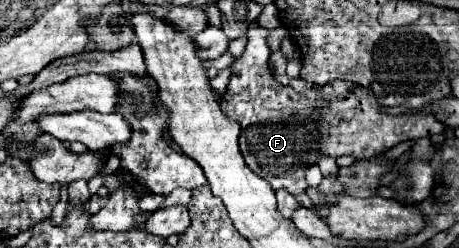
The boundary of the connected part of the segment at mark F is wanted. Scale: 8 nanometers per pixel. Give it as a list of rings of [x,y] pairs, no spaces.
[[[257,19],[249,25],[249,37],[247,37],[247,49],[245,53],[235,59],[233,63],[233,77],[229,81],[227,93],[223,97],[221,109],[229,119],[239,123],[241,135],[239,135],[239,149],[241,155],[251,171],[255,171],[261,179],[265,179],[271,187],[285,187],[289,193],[295,195],[299,205],[311,209],[313,203],[305,195],[305,169],[311,163],[317,163],[317,155],[351,155],[353,159],[371,159],[377,153],[385,153],[387,149],[395,147],[401,141],[411,141],[435,133],[443,133],[443,123],[431,119],[427,113],[421,113],[417,117],[393,117],[379,111],[377,99],[367,89],[359,89],[357,85],[349,81],[335,81],[325,87],[307,83],[303,79],[293,79],[289,87],[283,87],[271,73],[269,67],[269,55],[271,49],[267,45],[267,29],[261,29],[257,25]]]

